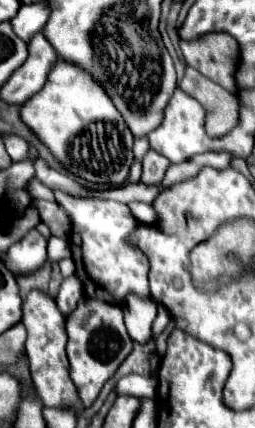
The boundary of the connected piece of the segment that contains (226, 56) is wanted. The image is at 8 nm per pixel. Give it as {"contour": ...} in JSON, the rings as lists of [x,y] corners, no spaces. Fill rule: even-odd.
{"contour":[[[222,32],[202,34],[194,40],[180,40],[180,50],[188,66],[198,68],[206,78],[214,80],[222,88],[234,92],[234,56],[238,56],[238,44],[232,36]]]}

